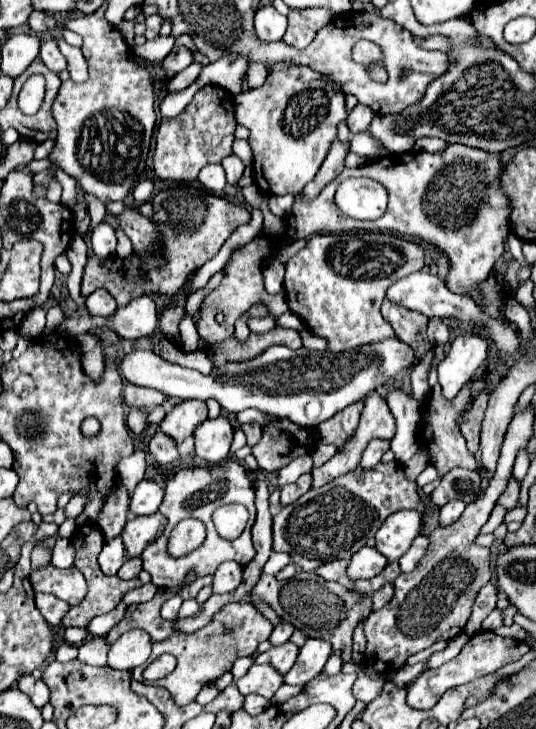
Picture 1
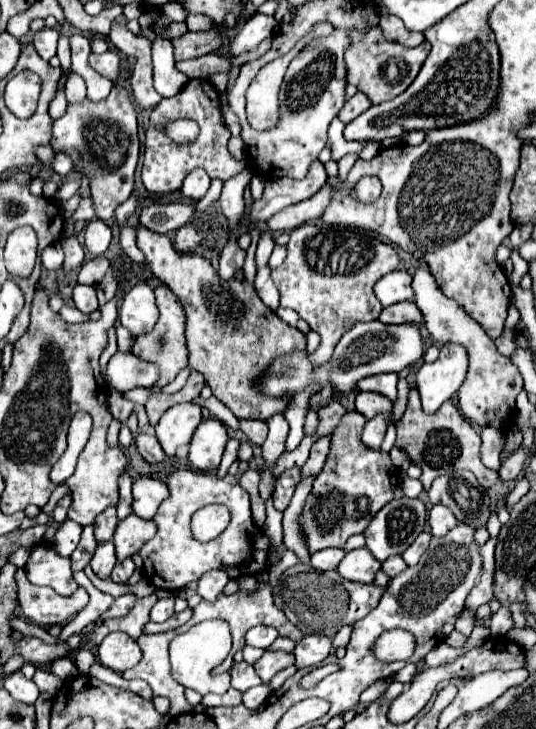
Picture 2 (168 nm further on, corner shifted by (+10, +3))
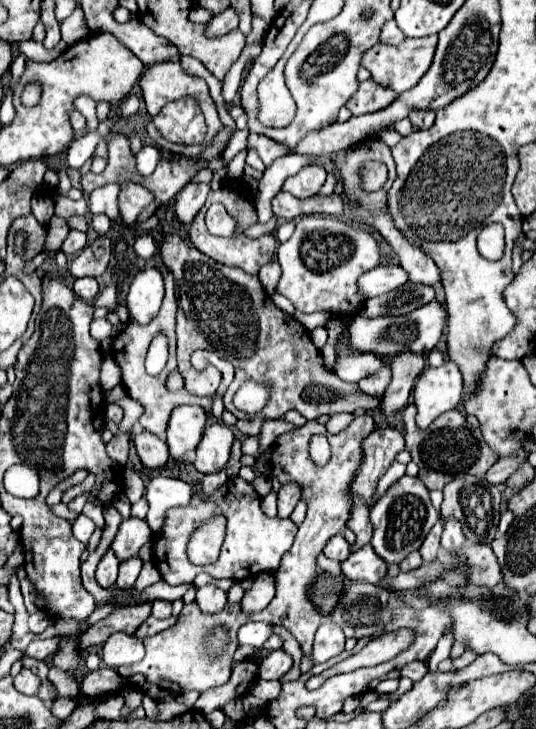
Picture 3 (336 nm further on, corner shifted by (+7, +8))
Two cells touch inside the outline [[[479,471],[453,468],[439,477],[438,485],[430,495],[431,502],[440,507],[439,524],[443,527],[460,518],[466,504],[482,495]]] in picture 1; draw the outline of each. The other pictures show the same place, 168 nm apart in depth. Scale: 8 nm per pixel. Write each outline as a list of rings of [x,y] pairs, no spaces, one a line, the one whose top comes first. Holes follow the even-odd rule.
[[[453,468],[439,477],[436,489],[430,495],[431,502],[438,507],[447,504],[450,499],[461,499],[465,504],[473,502],[483,492],[479,473],[465,468]]]
[[[461,499],[449,500],[447,504],[440,507],[440,516],[439,516],[439,524],[443,527],[452,524],[460,518],[463,510],[465,509],[465,502]]]

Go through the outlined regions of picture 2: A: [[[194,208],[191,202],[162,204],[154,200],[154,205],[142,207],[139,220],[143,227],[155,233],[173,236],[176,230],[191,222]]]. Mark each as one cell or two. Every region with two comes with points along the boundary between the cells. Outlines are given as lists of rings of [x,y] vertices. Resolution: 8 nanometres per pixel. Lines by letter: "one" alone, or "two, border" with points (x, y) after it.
A: one

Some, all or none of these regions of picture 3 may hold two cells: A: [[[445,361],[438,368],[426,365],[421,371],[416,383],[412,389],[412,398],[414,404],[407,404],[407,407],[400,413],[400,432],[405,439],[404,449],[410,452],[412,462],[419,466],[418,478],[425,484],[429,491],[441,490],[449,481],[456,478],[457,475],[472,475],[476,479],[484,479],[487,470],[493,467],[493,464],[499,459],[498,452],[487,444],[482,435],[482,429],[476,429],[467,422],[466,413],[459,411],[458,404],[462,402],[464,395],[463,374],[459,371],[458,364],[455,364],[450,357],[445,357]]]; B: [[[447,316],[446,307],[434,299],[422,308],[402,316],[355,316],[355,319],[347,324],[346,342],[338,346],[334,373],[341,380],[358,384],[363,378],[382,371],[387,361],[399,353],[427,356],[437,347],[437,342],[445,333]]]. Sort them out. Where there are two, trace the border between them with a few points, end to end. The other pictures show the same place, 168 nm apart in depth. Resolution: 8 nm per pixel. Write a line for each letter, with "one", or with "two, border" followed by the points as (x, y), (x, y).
A: two, border (414, 404), (416, 408), (415, 422), (424, 428), (443, 411), (455, 409)
B: two, border (346, 341), (353, 349), (364, 352), (369, 351), (387, 360)

